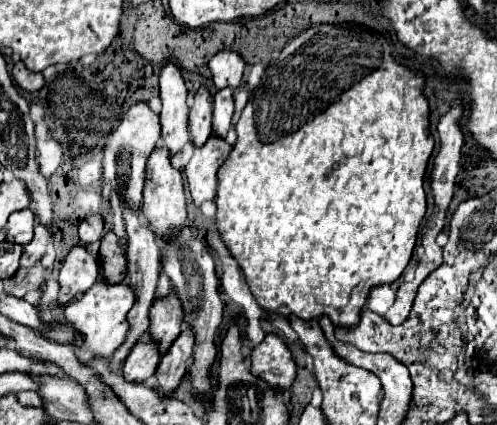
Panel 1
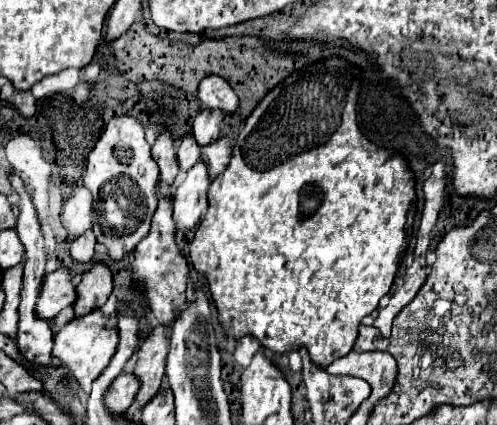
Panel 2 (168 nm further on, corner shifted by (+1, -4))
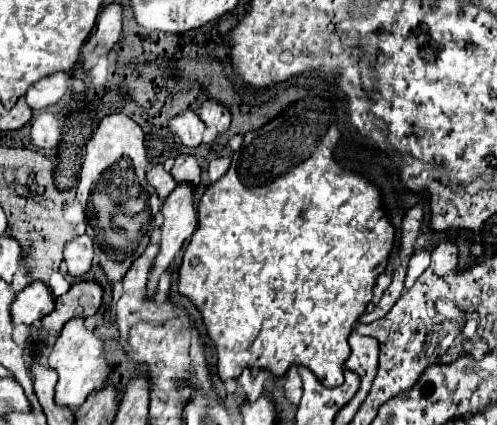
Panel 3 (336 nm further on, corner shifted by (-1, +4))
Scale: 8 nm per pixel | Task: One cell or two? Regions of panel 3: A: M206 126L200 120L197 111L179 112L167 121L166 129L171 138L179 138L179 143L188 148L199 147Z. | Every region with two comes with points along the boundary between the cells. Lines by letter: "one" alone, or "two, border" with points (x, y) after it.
A: one

